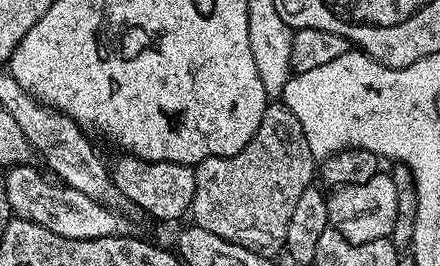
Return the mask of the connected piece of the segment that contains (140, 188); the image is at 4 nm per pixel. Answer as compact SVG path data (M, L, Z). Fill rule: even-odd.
M119 155L109 165L111 182L130 199L140 211L159 221L175 221L191 212L193 191L197 191L197 179L192 166L168 161L142 161L140 157Z

